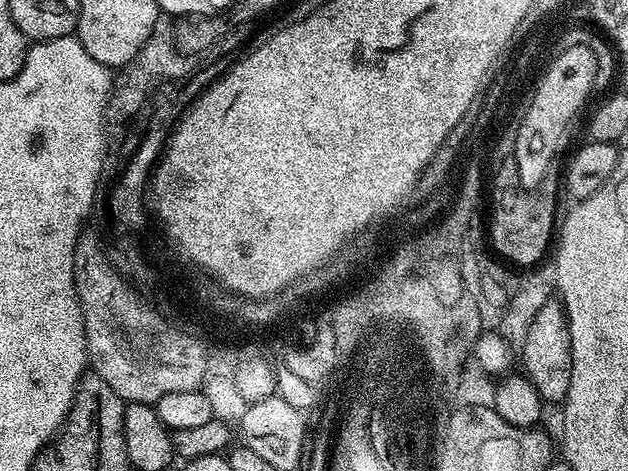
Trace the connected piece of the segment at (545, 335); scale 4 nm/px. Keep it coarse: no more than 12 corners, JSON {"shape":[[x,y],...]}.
{"shape":[[543,303],[520,342],[521,368],[543,402],[572,383],[570,324]]}

